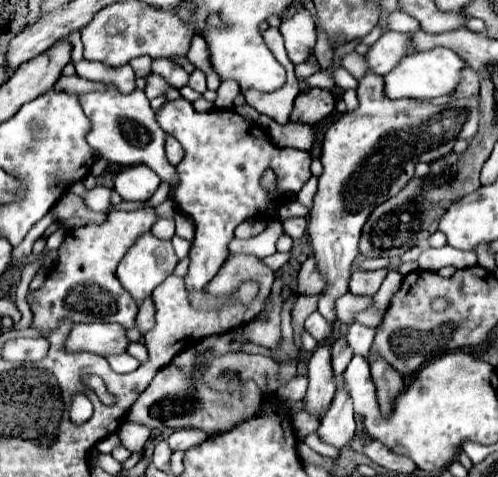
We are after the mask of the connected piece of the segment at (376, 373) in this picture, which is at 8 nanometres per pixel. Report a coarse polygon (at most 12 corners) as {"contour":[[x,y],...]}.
{"contour":[[382,357],[370,363],[380,409],[388,415],[404,389],[400,373]]}

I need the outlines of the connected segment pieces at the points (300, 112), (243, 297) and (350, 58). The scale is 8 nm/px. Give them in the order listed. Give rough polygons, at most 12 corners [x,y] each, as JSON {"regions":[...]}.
{"regions":[[[326,89],[302,91],[290,121],[316,125],[334,111]],[[244,283],[238,289],[238,299],[248,303],[256,297],[258,285]],[[353,51],[344,55],[340,65],[354,77],[366,73],[364,55]]]}

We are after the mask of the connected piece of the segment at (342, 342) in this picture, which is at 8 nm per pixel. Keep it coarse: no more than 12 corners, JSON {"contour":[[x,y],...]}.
{"contour":[[344,335],[334,341],[332,369],[342,377],[354,351]]}

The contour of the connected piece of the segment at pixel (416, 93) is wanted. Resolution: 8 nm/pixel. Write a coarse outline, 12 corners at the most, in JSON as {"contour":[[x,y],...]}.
{"contour":[[444,47],[406,55],[384,75],[388,99],[432,99],[464,61]]}

